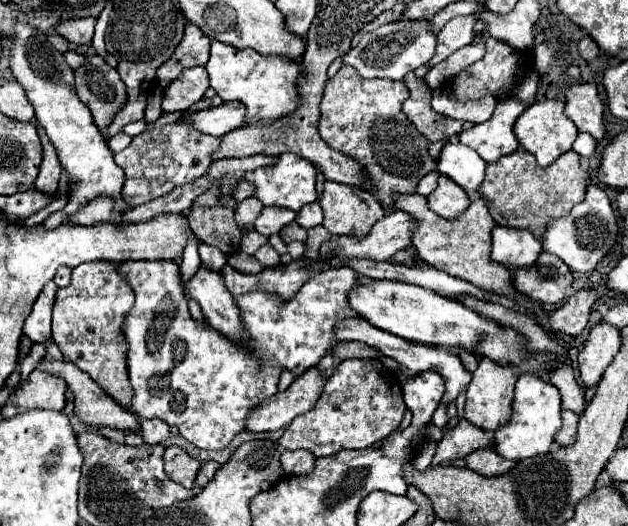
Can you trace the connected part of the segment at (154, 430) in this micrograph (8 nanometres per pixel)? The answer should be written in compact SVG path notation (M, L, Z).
M140 418L140 436L146 440L146 444L162 444L170 438L170 426L156 418Z

